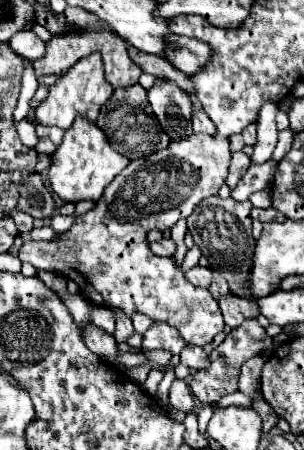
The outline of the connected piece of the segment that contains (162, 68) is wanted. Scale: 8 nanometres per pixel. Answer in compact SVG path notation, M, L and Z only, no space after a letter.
M126 42L126 48L128 48L130 58L142 68L142 72L148 72L148 74L152 74L152 76L156 76L156 78L174 80L174 82L178 82L180 88L184 88L188 94L194 92L194 86L192 86L192 82L188 80L188 76L182 74L180 70L176 70L166 58L162 58L162 56L152 56L152 54L146 54L146 52L138 52L136 48L128 46L128 42Z

